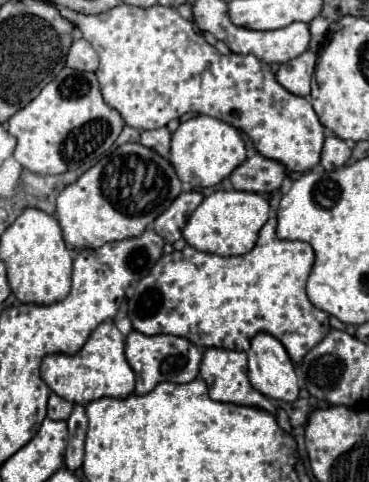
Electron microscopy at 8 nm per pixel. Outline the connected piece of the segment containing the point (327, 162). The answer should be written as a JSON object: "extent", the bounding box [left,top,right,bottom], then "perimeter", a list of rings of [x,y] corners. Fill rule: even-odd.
{"extent":[320,134,350,172],"perimeter":[[[328,134],[328,138],[324,140],[324,148],[322,148],[322,156],[320,156],[320,166],[330,172],[334,168],[344,166],[348,158],[350,158],[348,144],[342,138],[338,138],[334,134]]]}

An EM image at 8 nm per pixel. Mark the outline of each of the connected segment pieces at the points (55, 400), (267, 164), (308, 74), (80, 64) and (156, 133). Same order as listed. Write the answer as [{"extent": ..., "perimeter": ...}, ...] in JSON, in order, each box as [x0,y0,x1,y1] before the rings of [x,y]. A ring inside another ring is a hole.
[{"extent":[48,392,72,420],"perimeter":[[[52,392],[48,398],[48,418],[50,420],[68,420],[70,412],[72,412],[72,404]]]},{"extent":[230,152,288,194],"perimeter":[[[256,152],[232,172],[230,182],[236,190],[270,194],[282,186],[282,180],[286,178],[286,174],[288,172],[282,162],[266,158]]]},{"extent":[276,50,316,96],"perimeter":[[[306,50],[302,56],[282,64],[276,76],[278,76],[278,82],[292,94],[308,96],[314,68],[316,68],[316,54],[312,50]]]},{"extent":[66,40,98,72],"perimeter":[[[74,40],[70,54],[66,58],[66,66],[74,70],[94,72],[98,68],[98,54],[86,40]]]},{"extent":[140,128,170,158],"perimeter":[[[168,128],[142,130],[140,132],[140,144],[144,144],[146,148],[152,148],[160,156],[168,158],[168,152],[170,152],[170,132],[168,132]]]}]

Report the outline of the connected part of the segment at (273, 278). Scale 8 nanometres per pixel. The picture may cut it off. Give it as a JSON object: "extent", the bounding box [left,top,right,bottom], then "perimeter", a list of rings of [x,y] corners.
{"extent":[128,216,330,364],"perimeter":[[[270,216],[260,228],[254,248],[242,256],[218,256],[198,252],[186,246],[182,252],[164,254],[158,264],[134,286],[134,298],[128,300],[128,318],[134,330],[154,336],[154,334],[174,334],[194,342],[200,348],[228,348],[228,350],[248,350],[250,340],[258,332],[268,332],[278,338],[294,364],[298,364],[304,354],[318,344],[330,330],[328,314],[316,308],[306,296],[306,280],[314,264],[314,250],[306,242],[280,240],[276,236],[276,218]]]}

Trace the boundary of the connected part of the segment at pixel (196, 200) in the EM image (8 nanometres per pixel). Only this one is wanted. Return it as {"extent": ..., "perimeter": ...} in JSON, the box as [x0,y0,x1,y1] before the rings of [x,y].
{"extent":[154,192,202,242],"perimeter":[[[182,192],[172,204],[170,208],[166,208],[154,222],[154,230],[166,240],[166,242],[176,242],[182,238],[182,228],[190,216],[190,212],[194,212],[194,208],[198,208],[198,204],[202,202],[202,194],[200,192]]]}

